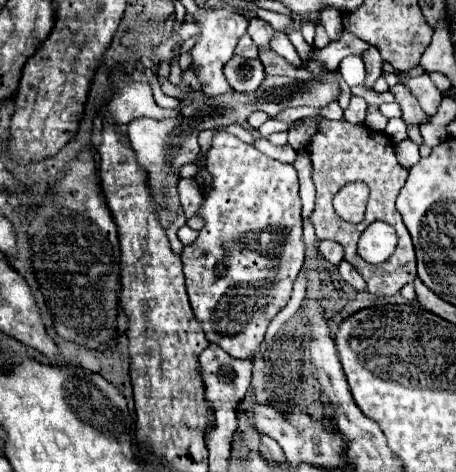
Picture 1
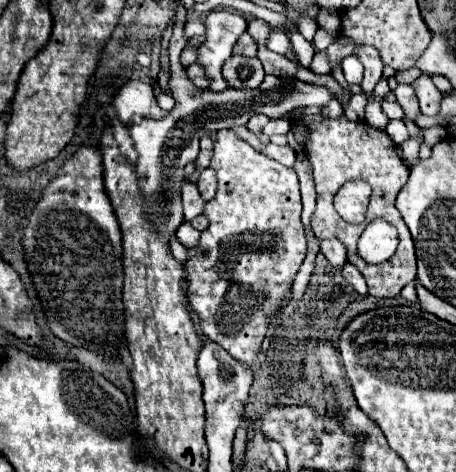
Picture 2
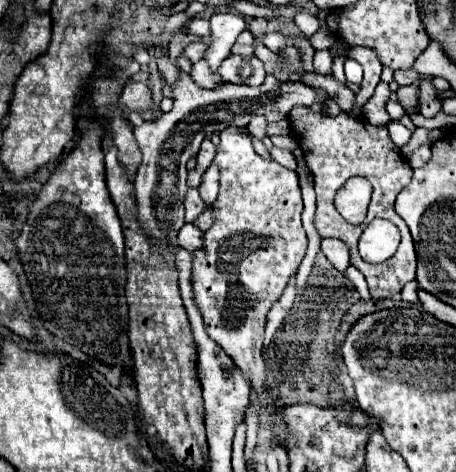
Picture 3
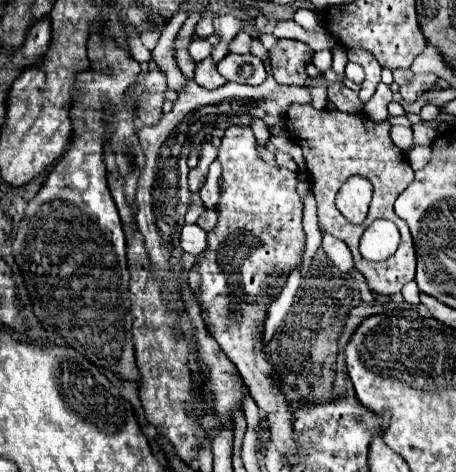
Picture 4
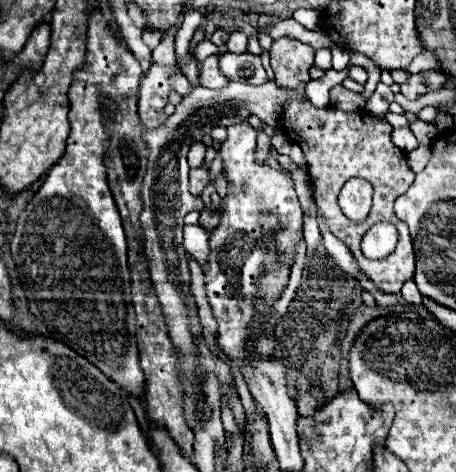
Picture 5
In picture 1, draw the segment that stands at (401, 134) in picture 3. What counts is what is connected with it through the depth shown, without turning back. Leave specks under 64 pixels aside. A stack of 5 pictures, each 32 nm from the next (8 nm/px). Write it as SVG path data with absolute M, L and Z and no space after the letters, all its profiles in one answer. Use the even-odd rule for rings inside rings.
M396 118L390 120L388 126L386 126L386 134L390 136L390 140L392 140L394 144L406 140L408 136L406 136L406 124L404 124L404 120L396 120Z

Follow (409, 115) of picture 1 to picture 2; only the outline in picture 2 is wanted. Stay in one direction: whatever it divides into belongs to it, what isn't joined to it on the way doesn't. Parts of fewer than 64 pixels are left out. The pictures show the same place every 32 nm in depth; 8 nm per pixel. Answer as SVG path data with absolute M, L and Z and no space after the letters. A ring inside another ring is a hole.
M398 84L398 88L394 90L394 94L396 94L396 100L398 100L398 104L402 106L406 118L414 122L414 118L420 116L418 98L416 98L416 94L414 94L414 88L412 88L412 86L404 86L404 84Z

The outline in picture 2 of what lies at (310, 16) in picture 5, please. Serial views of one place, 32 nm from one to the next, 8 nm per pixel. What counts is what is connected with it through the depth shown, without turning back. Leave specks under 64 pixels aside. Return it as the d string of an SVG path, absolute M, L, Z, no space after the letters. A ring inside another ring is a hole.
M300 14L298 20L296 20L296 26L300 30L300 34L306 38L306 40L312 40L314 38L314 32L318 28L318 22L306 14Z

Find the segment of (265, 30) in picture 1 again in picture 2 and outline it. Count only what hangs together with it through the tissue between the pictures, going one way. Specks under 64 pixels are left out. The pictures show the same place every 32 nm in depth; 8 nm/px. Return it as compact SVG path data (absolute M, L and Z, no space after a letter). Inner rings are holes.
M254 18L254 20L250 20L248 32L250 32L250 36L256 40L256 44L266 44L266 38L268 38L268 34L270 34L272 30L270 30L270 26L268 26L264 20Z

